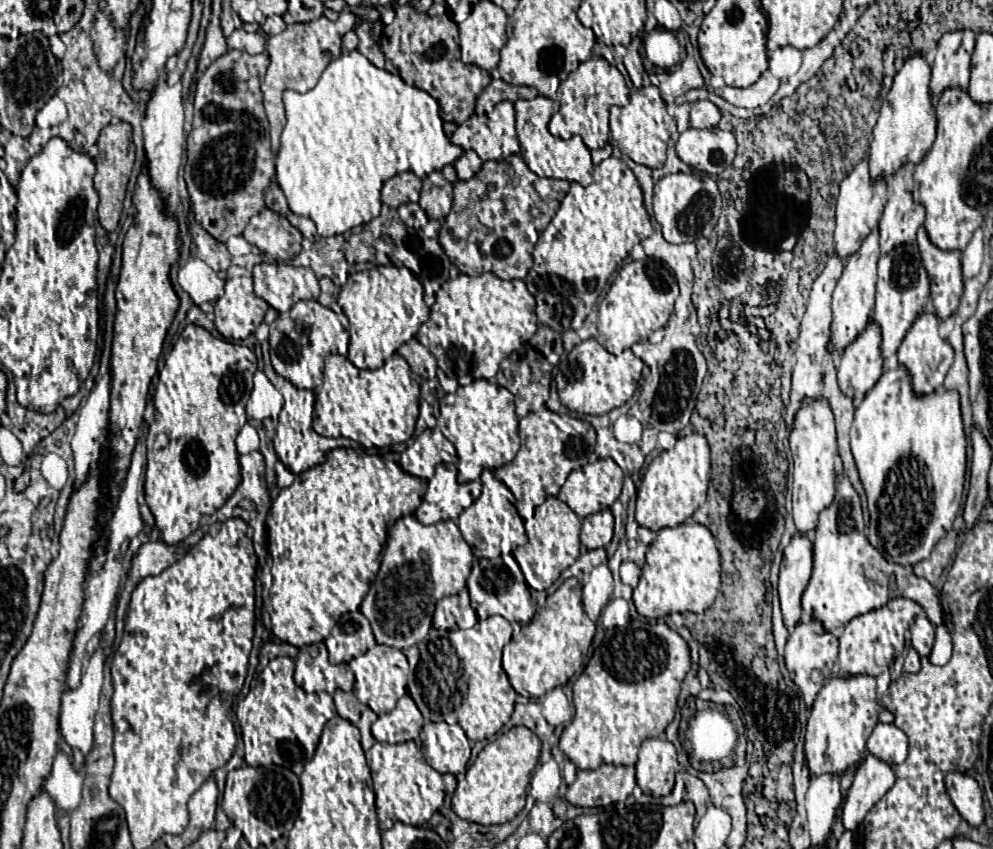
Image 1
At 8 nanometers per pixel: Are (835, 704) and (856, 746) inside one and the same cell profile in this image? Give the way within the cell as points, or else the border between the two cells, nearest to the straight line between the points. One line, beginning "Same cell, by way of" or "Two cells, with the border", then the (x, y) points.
Same cell, by way of (852, 724)

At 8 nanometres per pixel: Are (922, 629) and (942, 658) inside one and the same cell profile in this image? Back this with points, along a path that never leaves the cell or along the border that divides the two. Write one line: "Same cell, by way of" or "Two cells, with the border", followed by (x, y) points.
Two cells, with the border (928, 660), (930, 653), (932, 652), (932, 647), (934, 646), (935, 626)

